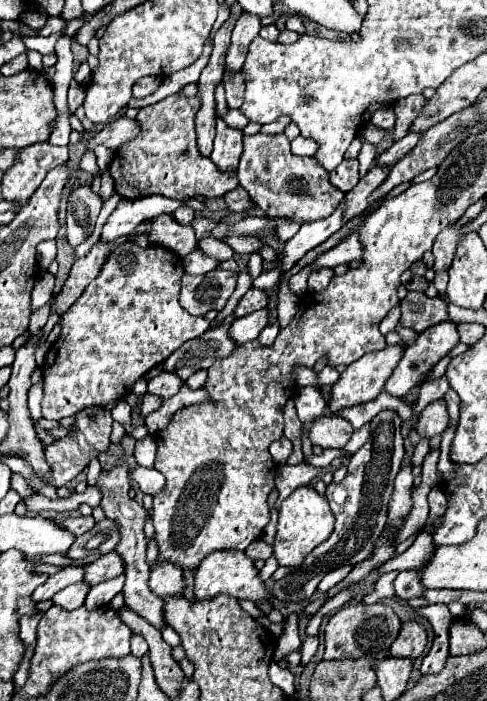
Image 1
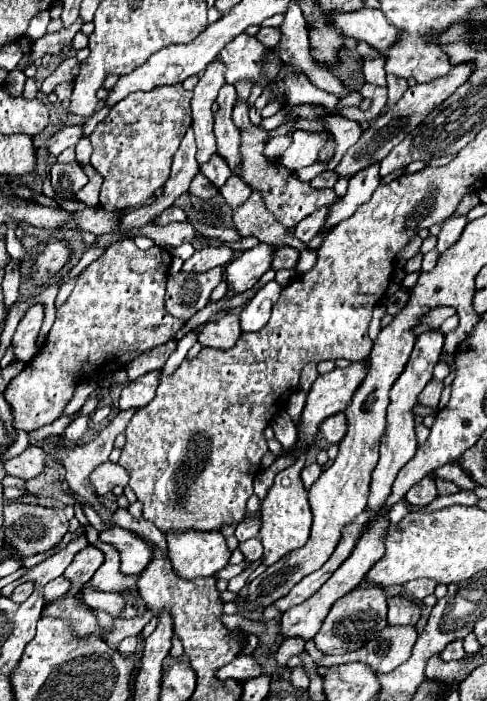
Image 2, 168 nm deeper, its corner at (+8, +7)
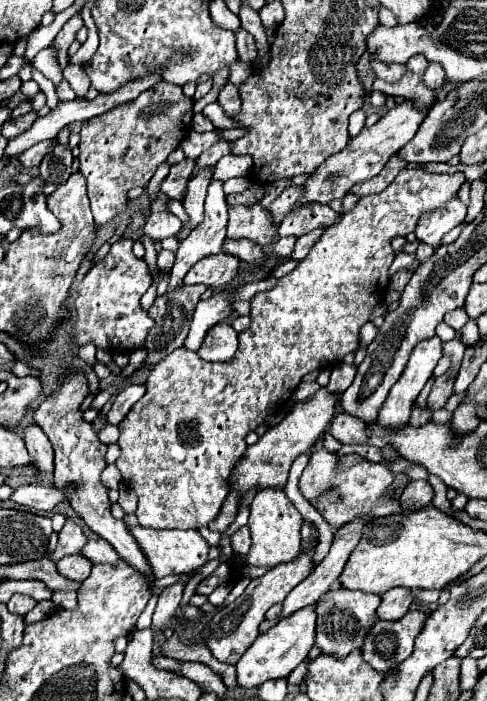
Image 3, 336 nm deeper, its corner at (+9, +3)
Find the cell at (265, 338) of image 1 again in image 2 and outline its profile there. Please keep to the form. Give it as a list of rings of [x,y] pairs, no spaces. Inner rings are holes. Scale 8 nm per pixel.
[[[269,281],[267,285],[263,285],[257,295],[245,305],[245,309],[241,311],[241,329],[243,331],[259,331],[267,325],[269,317],[271,317],[271,309],[275,305],[275,301],[279,299],[283,291],[283,285],[279,281]]]

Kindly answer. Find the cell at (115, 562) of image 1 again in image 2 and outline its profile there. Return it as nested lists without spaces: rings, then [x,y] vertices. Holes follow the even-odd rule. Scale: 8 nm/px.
[[[87,545],[83,551],[79,551],[73,559],[73,562],[65,569],[65,577],[71,581],[69,593],[65,597],[76,597],[80,589],[94,575],[95,571],[103,565],[105,555],[101,549]],[[82,573],[84,573],[82,575]],[[81,575],[81,576],[80,576]]]

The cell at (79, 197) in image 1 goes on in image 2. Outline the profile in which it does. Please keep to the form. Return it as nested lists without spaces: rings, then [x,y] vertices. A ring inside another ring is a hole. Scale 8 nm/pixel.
[[[55,163],[49,169],[49,179],[51,179],[53,191],[57,193],[57,197],[59,199],[71,199],[71,201],[77,201],[75,193],[79,189],[83,189],[87,183],[87,175],[83,173],[81,165],[77,165],[77,163],[75,165]]]

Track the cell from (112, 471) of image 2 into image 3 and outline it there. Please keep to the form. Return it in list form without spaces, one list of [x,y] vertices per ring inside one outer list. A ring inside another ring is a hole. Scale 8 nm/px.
[[[24,485],[18,487],[10,501],[16,505],[26,505],[40,511],[50,511],[58,501],[66,501],[66,497],[56,487],[44,487],[44,485]]]

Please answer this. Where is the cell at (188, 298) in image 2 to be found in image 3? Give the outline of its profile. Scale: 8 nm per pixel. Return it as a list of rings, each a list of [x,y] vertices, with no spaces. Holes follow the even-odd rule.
[[[182,285],[180,289],[174,289],[172,293],[164,293],[162,297],[158,297],[154,301],[154,305],[150,307],[148,315],[156,321],[154,327],[150,329],[148,337],[146,337],[146,343],[144,343],[144,349],[148,351],[148,357],[144,361],[144,367],[150,367],[150,365],[156,365],[158,361],[162,361],[168,353],[172,353],[174,349],[182,347],[184,345],[184,339],[188,335],[188,325],[190,325],[190,319],[192,319],[192,311],[196,307],[196,303],[200,301],[200,295],[204,293],[204,285]]]

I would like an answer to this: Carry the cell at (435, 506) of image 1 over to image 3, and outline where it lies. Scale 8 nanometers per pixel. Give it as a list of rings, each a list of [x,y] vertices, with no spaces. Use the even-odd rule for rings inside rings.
[[[410,481],[400,497],[400,503],[404,505],[404,511],[418,511],[430,505],[432,499],[434,499],[434,489],[428,481]]]

